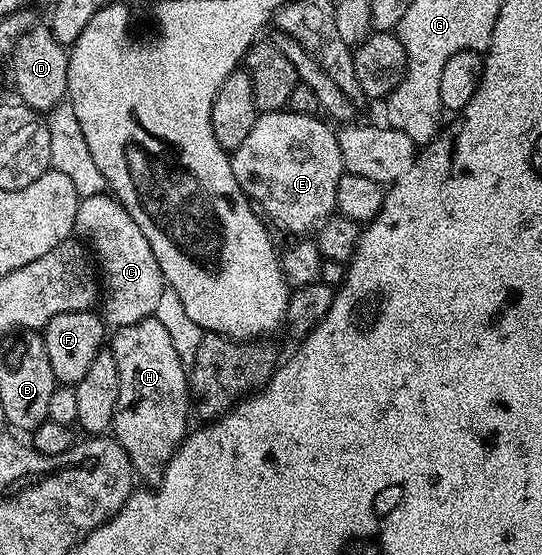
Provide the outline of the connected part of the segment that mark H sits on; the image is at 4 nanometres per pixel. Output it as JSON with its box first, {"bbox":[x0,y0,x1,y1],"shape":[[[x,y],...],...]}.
{"bbox":[110,316,190,479],"shape":[[[153,316],[143,318],[138,324],[119,327],[111,335],[110,349],[118,364],[118,408],[114,412],[111,433],[122,444],[126,456],[132,461],[132,469],[144,478],[159,479],[164,466],[174,456],[174,452],[184,443],[189,433],[188,414],[190,418],[190,391],[188,389],[189,371],[178,360],[178,351],[170,341],[166,328],[158,324]]]}

